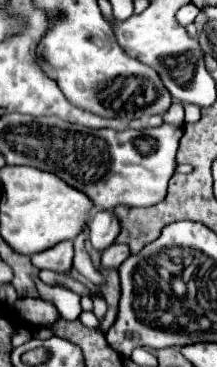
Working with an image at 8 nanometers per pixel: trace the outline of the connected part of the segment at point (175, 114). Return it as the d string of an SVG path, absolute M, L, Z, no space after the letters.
M174 101L170 105L170 109L162 115L166 123L172 123L172 125L184 125L184 105L180 101Z

